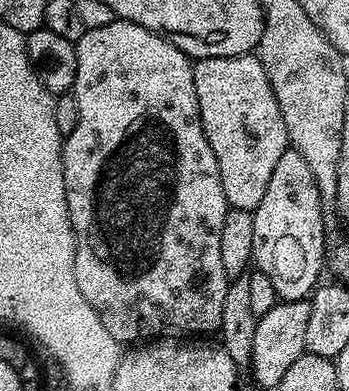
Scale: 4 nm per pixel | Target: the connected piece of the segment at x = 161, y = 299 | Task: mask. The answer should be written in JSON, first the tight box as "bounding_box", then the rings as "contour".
{"bounding_box":[62,20,230,346],"contour":[[[115,20],[115,21],[114,21],[114,22],[110,22],[110,26],[98,26],[98,27],[97,27],[97,28],[89,28],[89,29],[87,29],[87,30],[85,30],[85,32],[84,32],[84,33],[83,33],[83,34],[82,34],[82,38],[81,38],[81,39],[80,39],[80,40],[77,40],[77,41],[75,41],[75,45],[76,45],[76,57],[77,57],[77,58],[78,58],[78,74],[77,74],[77,75],[76,75],[76,77],[75,77],[75,78],[74,78],[74,86],[73,86],[73,87],[72,87],[72,90],[71,90],[71,93],[70,93],[70,94],[71,94],[71,95],[72,95],[72,97],[74,97],[74,98],[75,98],[75,99],[76,99],[76,101],[77,101],[77,102],[78,102],[78,126],[74,126],[74,134],[70,134],[70,135],[69,135],[69,136],[65,136],[65,137],[63,137],[63,140],[62,140],[62,143],[63,143],[63,146],[64,146],[64,189],[65,189],[65,190],[66,190],[66,202],[67,202],[67,203],[68,203],[68,213],[69,213],[69,214],[70,214],[70,218],[71,218],[71,219],[72,219],[72,232],[73,232],[73,233],[74,233],[74,235],[75,235],[75,236],[76,236],[76,253],[75,253],[75,254],[74,254],[74,274],[75,274],[75,275],[76,275],[76,277],[77,277],[77,278],[78,278],[78,290],[82,290],[82,298],[86,298],[86,302],[90,302],[90,306],[94,306],[94,310],[95,310],[95,311],[96,311],[96,313],[97,313],[97,314],[98,314],[98,318],[102,318],[102,326],[106,326],[106,330],[110,330],[110,334],[111,334],[111,335],[112,335],[112,336],[113,336],[113,338],[114,338],[114,339],[116,339],[116,340],[118,340],[118,341],[121,341],[121,342],[123,342],[123,343],[124,343],[124,344],[125,344],[125,345],[128,345],[128,346],[132,346],[132,345],[135,345],[135,344],[136,344],[136,343],[137,343],[137,342],[148,342],[148,341],[151,341],[151,340],[152,340],[152,339],[153,339],[153,338],[168,338],[168,337],[171,337],[171,336],[172,336],[172,335],[173,335],[173,334],[180,334],[180,333],[176,333],[176,332],[212,332],[212,334],[216,334],[216,333],[219,333],[219,331],[220,331],[220,323],[221,323],[221,322],[222,322],[222,305],[223,305],[223,302],[224,302],[224,300],[225,300],[225,299],[226,299],[226,290],[227,290],[227,289],[228,289],[228,285],[229,285],[229,283],[230,283],[230,277],[228,277],[228,275],[227,275],[227,274],[226,274],[226,270],[222,270],[222,222],[226,222],[226,214],[227,214],[227,213],[228,213],[228,210],[229,210],[229,206],[228,206],[228,199],[227,199],[227,198],[226,198],[226,194],[225,194],[225,193],[224,193],[224,191],[223,191],[223,190],[222,190],[222,178],[221,178],[221,177],[220,177],[220,171],[219,171],[219,170],[218,170],[218,162],[217,162],[217,161],[216,161],[216,159],[215,159],[215,158],[214,158],[214,150],[210,150],[210,142],[209,142],[209,141],[208,141],[208,139],[207,139],[207,138],[206,138],[206,130],[202,130],[202,118],[201,118],[201,117],[200,117],[200,107],[199,107],[199,106],[198,106],[198,94],[197,94],[197,93],[196,93],[196,91],[195,91],[195,90],[194,90],[194,70],[193,70],[193,69],[192,69],[192,66],[193,66],[193,61],[192,61],[192,60],[191,60],[191,59],[190,59],[190,57],[189,57],[189,56],[188,56],[188,55],[187,55],[187,54],[185,54],[185,53],[184,53],[184,52],[183,52],[183,51],[182,51],[182,50],[178,50],[178,46],[174,46],[174,45],[173,45],[173,44],[171,44],[171,43],[170,43],[170,42],[166,42],[166,38],[162,38],[162,37],[161,37],[161,36],[159,36],[159,35],[158,35],[158,34],[154,34],[154,33],[153,33],[153,32],[151,32],[151,31],[150,31],[150,30],[146,30],[146,26],[138,26],[138,25],[137,25],[137,24],[135,24],[135,23],[134,23],[134,22],[126,22],[126,21],[125,21],[125,20]]]}

